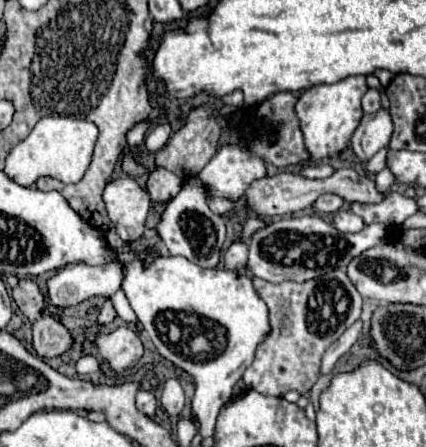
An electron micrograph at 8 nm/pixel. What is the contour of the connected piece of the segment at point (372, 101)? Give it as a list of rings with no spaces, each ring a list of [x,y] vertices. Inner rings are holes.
[[[368,88],[368,92],[366,92],[364,98],[362,98],[362,110],[364,110],[366,114],[380,110],[380,90]]]

